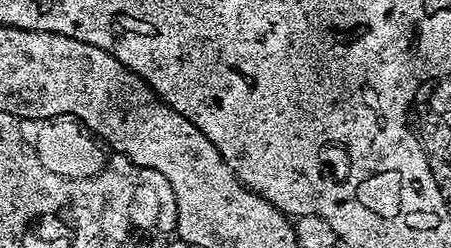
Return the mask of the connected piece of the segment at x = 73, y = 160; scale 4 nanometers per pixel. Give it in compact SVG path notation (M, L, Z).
M16 117L16 123L23 139L31 146L34 157L43 165L45 173L53 176L65 185L77 185L77 175L85 181L99 181L107 171L111 171L113 152L100 140L94 139L83 128L80 121L73 117L44 117L43 119L23 119Z

